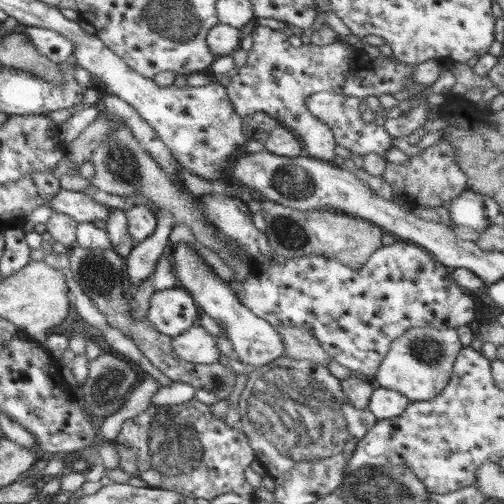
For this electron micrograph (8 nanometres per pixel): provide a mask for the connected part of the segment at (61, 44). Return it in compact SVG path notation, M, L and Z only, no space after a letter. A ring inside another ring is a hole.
M27 26L27 35L34 42L34 46L44 54L54 60L54 62L65 63L74 58L76 53L76 42L70 40L55 30L42 28L39 26Z

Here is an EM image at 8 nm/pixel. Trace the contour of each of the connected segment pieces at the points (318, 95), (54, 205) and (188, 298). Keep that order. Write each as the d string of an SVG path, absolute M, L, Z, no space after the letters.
M320 91L312 93L306 100L308 111L314 114L320 121L326 123L334 134L336 144L340 144L350 152L356 152L359 155L366 155L368 152L374 152L386 158L387 150L394 146L393 139L386 131L380 120L373 122L364 122L360 112L362 100L359 97L341 95L335 92Z
M62 188L55 194L53 200L49 201L47 206L52 209L53 213L66 214L72 216L79 224L80 223L94 223L95 220L105 220L109 218L110 207L100 205L94 198L88 197L85 191L76 192L72 189Z
M182 286L157 290L152 297L149 319L169 336L185 334L198 320L199 305L192 297L192 293Z

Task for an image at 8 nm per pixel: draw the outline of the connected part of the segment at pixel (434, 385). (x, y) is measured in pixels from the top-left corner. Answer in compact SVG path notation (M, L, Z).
M408 328L404 335L392 342L390 351L376 371L375 380L386 390L400 392L411 402L432 400L450 381L456 356L463 348L454 328Z

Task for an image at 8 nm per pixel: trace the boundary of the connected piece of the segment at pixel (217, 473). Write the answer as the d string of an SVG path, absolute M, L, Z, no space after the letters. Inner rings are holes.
M196 396L190 403L182 406L152 406L140 416L128 419L122 427L122 432L114 442L120 454L120 468L131 477L136 477L148 483L148 487L172 489L194 499L212 500L220 494L234 493L241 497L252 492L250 484L244 478L244 470L254 460L254 449L244 432L244 427L230 427L220 418L216 418L206 404L198 401Z

